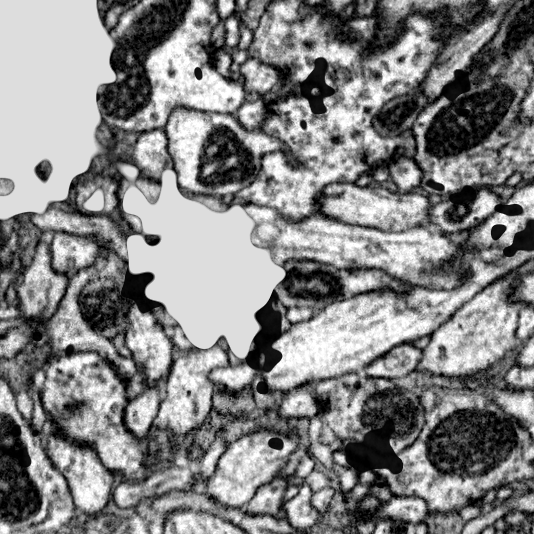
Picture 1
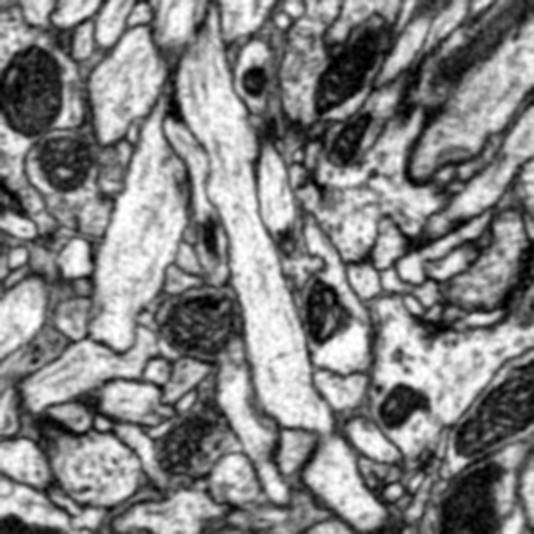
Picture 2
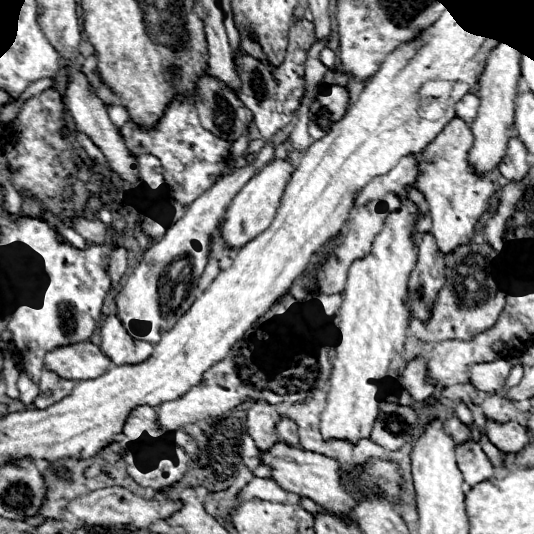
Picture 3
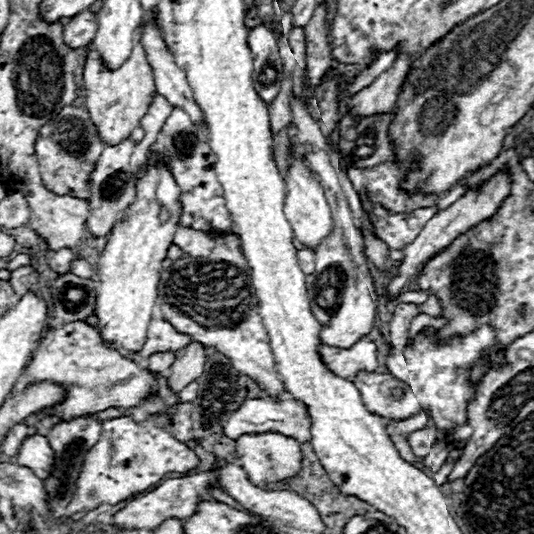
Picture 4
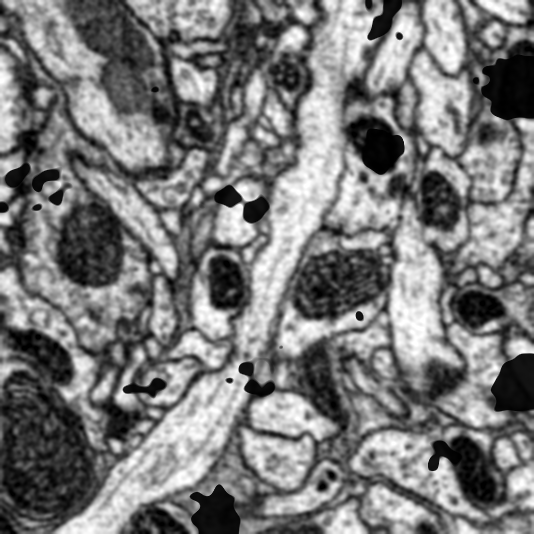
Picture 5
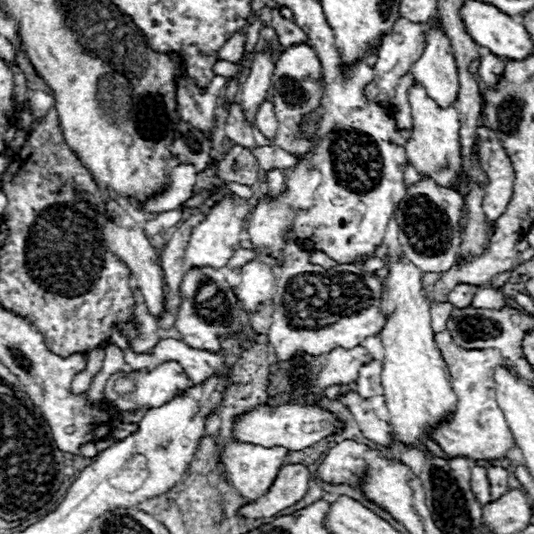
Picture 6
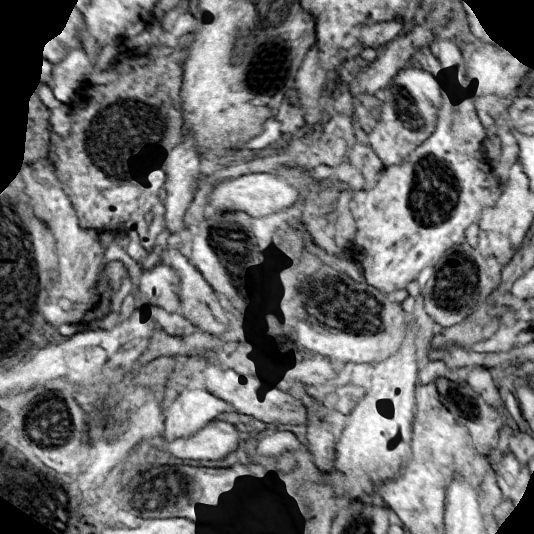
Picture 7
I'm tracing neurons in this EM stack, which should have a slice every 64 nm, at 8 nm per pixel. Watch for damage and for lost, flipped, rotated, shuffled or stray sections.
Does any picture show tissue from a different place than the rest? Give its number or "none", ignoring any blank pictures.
none

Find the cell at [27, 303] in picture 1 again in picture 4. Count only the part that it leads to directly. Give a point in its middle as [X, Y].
[177, 499]

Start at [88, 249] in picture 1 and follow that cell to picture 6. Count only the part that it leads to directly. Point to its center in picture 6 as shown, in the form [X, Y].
[251, 469]

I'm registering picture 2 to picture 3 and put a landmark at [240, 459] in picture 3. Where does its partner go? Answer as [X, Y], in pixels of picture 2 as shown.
[167, 430]

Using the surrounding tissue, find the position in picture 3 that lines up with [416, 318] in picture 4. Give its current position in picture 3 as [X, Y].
[107, 256]

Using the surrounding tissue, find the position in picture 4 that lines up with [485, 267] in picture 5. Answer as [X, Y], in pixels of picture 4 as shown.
[56, 256]

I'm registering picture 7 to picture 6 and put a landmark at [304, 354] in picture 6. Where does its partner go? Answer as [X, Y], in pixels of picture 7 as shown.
[291, 342]

